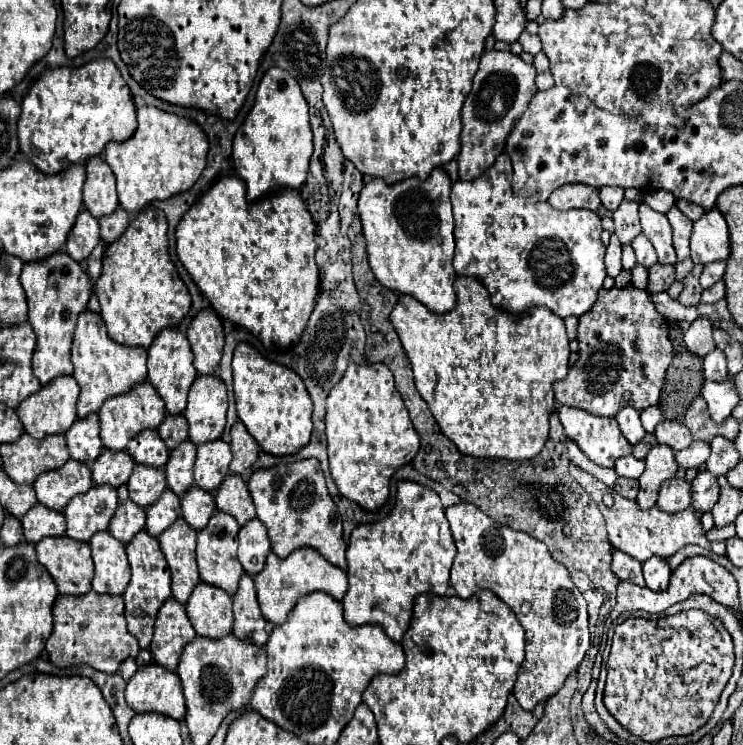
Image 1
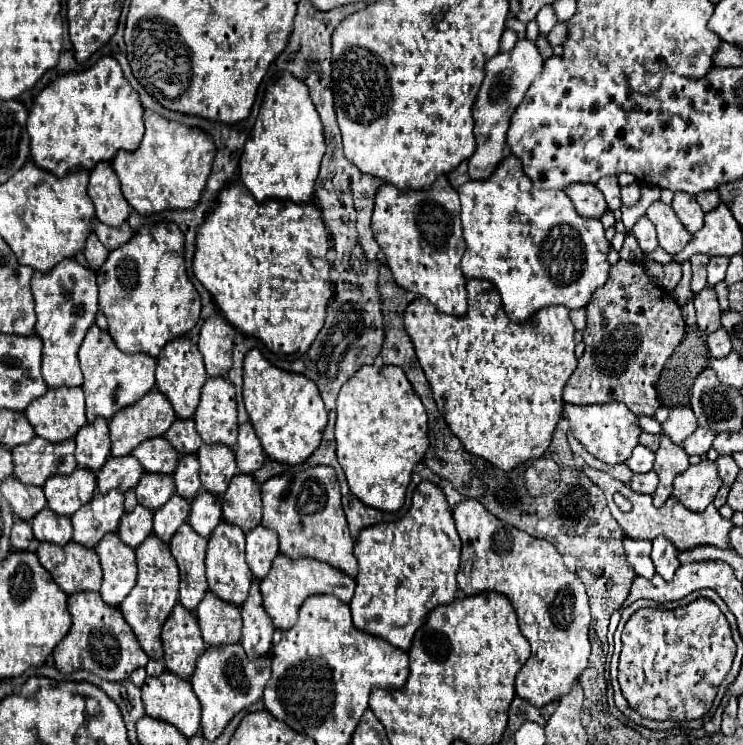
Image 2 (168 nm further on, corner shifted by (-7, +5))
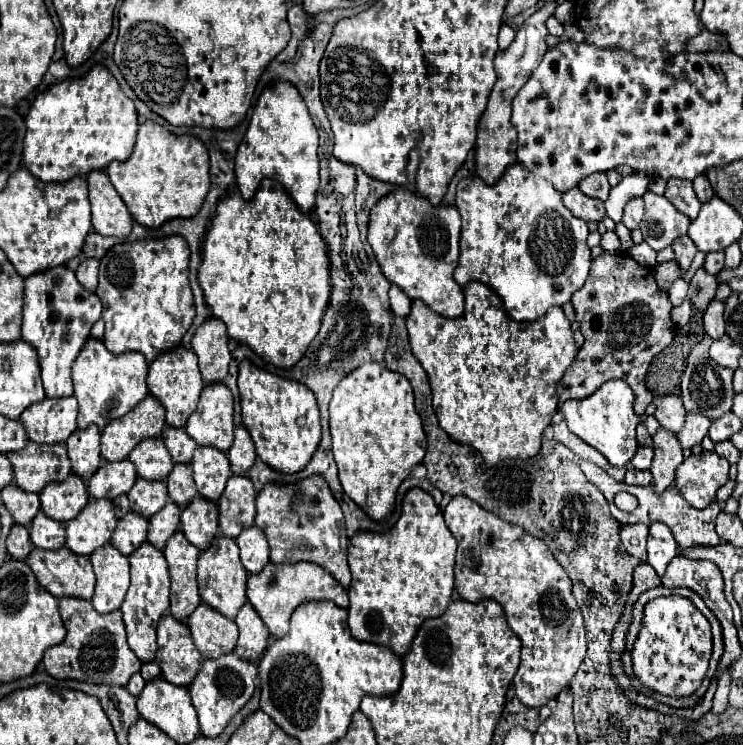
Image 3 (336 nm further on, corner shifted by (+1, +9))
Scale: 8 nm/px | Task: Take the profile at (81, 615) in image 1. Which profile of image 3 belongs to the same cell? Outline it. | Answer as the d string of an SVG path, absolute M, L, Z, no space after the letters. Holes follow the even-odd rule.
M63 598L59 600L59 614L67 628L67 638L65 642L45 650L43 656L45 670L53 678L61 678L61 680L127 686L129 678L135 672L139 672L141 660L127 646L121 610L115 610L111 614L97 614L89 600Z

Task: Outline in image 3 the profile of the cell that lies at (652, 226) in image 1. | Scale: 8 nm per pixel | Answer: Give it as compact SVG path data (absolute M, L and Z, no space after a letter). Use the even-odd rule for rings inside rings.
M647 190L643 194L643 200L645 200L645 214L639 230L643 234L643 240L653 250L663 250L671 246L675 238L687 234L687 228L691 224L689 216L679 212L665 196Z

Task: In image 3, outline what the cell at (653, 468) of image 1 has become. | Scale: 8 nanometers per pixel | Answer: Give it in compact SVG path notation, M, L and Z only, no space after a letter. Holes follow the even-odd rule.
M659 428L659 432L653 436L653 450L653 484L657 492L663 492L675 482L675 468L683 462L683 448L673 432Z

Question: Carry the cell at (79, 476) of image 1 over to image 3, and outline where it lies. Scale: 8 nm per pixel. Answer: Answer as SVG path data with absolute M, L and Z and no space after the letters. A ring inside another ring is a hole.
M71 474L65 482L51 482L41 490L41 510L47 518L57 522L73 520L87 504L89 492L77 474Z

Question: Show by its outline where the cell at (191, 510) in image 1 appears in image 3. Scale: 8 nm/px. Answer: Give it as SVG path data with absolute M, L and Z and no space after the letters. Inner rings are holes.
M201 496L193 498L181 514L181 532L201 552L207 550L219 532L219 506Z

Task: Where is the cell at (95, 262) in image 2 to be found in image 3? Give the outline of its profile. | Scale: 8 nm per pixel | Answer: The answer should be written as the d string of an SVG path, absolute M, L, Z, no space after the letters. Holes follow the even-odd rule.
M83 258L81 266L75 272L77 280L81 282L81 286L85 290L89 290L89 292L95 292L95 288L97 288L97 268L99 268L99 260Z

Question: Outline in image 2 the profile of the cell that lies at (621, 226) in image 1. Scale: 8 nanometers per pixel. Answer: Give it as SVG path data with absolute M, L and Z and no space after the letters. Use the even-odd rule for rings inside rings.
M635 182L635 184L623 186L623 188L621 188L621 198L623 198L623 204L625 204L625 206L635 206L635 204L639 202L639 198L641 198L641 188L639 188L639 184Z

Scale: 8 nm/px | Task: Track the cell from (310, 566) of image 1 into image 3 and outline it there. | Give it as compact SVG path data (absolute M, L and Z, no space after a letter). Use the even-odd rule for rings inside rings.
M269 562L261 572L251 574L247 580L247 600L257 610L265 626L269 628L271 636L283 638L289 632L289 618L293 610L309 600L329 600L339 608L349 606L347 590L331 578L329 572L321 570L317 564L297 562L297 564L273 564Z

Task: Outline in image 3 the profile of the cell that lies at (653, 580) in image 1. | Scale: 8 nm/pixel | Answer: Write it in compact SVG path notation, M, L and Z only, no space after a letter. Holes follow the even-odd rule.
M655 522L651 526L647 540L647 554L649 554L647 562L659 576L665 574L665 568L671 562L671 558L677 556L677 542L663 522Z

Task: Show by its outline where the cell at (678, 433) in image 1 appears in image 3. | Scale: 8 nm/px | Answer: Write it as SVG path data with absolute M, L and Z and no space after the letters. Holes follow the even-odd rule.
M675 394L659 396L655 398L655 406L657 406L655 418L659 420L659 424L669 432L679 432L681 426L685 424L685 414L687 414L681 398Z

